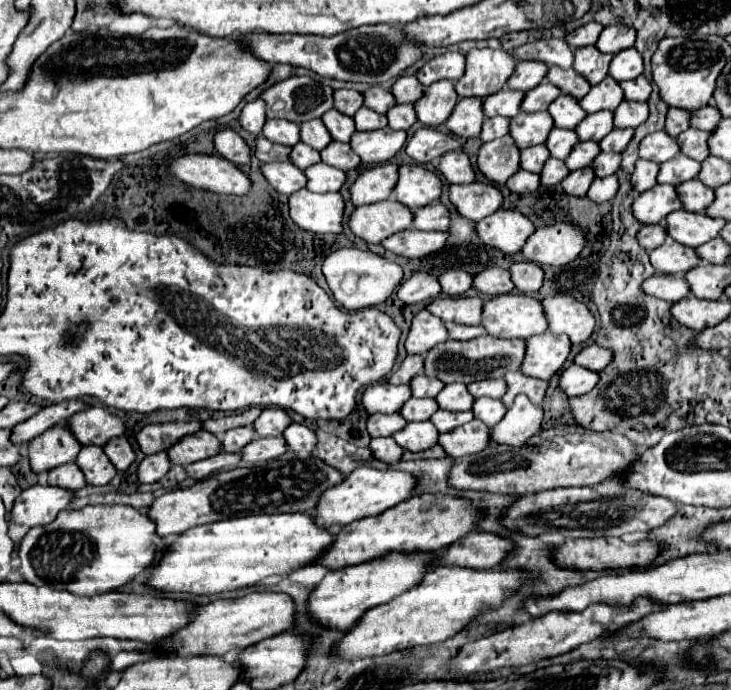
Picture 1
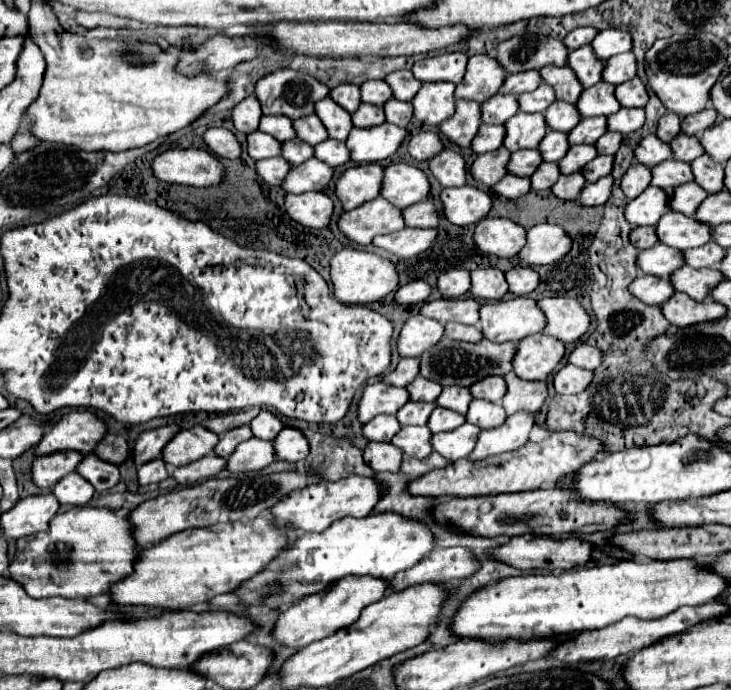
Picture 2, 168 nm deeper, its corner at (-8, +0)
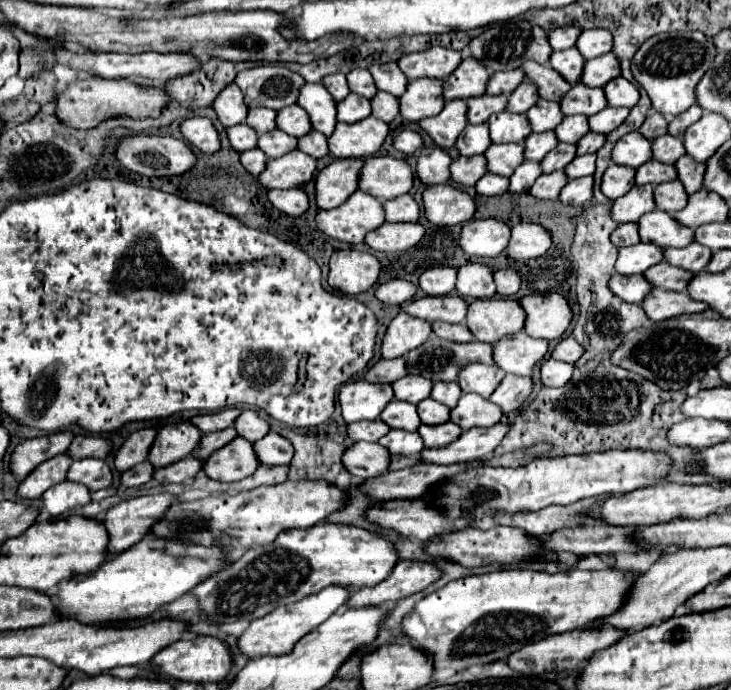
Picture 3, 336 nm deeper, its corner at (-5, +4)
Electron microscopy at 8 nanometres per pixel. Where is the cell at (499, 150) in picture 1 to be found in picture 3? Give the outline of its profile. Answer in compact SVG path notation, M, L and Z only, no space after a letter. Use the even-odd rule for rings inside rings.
M485 155L457 157L451 163L451 181L455 181L457 185L463 185L463 187L473 187L485 173L487 173Z

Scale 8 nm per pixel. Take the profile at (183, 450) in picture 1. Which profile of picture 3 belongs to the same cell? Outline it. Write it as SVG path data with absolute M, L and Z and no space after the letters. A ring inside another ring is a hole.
M189 421L163 425L149 451L149 461L153 467L167 467L169 463L185 459L197 447L201 437L203 433Z

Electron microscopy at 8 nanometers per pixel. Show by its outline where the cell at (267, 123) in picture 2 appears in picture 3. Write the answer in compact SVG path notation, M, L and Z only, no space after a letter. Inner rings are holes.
M259 107L259 109L249 109L249 115L247 115L245 123L249 127L253 127L257 133L265 133L265 131L277 129L275 117L277 117L277 111L269 111L265 107Z

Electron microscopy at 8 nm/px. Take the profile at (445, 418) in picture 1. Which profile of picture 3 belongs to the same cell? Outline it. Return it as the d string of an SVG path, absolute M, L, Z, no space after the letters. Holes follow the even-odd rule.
M423 399L417 405L417 411L419 411L419 417L425 425L441 425L451 419L449 407L445 407L443 403L437 403L435 399Z

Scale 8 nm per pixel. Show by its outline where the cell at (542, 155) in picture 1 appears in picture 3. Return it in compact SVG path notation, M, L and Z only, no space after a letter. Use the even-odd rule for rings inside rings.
M519 143L491 145L489 151L485 151L489 173L501 175L501 177L511 177L513 171L525 161L523 151L525 151L525 147Z

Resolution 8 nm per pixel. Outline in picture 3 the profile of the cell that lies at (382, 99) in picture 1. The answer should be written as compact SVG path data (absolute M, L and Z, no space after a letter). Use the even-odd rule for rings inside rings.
M353 69L351 73L347 73L347 83L353 93L363 95L367 99L373 99L373 95L377 93L375 81L367 69Z

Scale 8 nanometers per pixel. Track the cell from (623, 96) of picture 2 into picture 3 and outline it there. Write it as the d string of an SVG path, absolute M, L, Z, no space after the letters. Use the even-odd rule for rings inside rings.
M617 77L603 87L609 107L635 107L639 101L639 89L625 77Z

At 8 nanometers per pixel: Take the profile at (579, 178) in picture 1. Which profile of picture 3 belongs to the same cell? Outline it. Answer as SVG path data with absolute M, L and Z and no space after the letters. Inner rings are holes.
M555 171L555 173L549 173L549 175L541 175L541 179L537 179L537 183L533 183L529 193L539 197L539 199L559 199L559 193L561 193L561 189L565 187L567 181L569 179L567 179L565 171Z

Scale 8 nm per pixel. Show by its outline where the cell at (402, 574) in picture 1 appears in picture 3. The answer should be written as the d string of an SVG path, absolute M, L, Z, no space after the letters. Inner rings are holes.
M329 585L329 587L325 587L325 591L321 591L317 595L309 595L297 603L291 603L289 607L279 607L277 611L271 611L269 615L251 621L247 631L239 637L239 647L251 659L263 657L263 655L285 655L295 647L295 643L301 637L311 633L315 627L319 627L323 621L327 621L337 609L341 609L349 601L349 597L351 597L351 593L347 587Z

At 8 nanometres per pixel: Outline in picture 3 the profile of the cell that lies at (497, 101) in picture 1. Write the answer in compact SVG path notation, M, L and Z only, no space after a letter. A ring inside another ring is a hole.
M483 95L477 99L467 99L467 107L469 107L469 123L487 123L487 119L493 113L499 113L507 107L507 95Z

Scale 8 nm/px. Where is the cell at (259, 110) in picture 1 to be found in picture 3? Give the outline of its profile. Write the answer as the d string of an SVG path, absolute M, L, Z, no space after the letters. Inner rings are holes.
M235 83L225 87L225 91L221 91L221 95L217 97L217 103L213 103L213 109L225 127L241 125L249 111L245 105L243 93Z

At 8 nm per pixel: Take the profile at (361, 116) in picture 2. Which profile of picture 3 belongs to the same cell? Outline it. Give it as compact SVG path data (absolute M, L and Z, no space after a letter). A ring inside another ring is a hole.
M351 93L347 99L343 99L341 103L337 103L337 119L343 123L357 123L365 117L371 115L371 103L369 99Z

